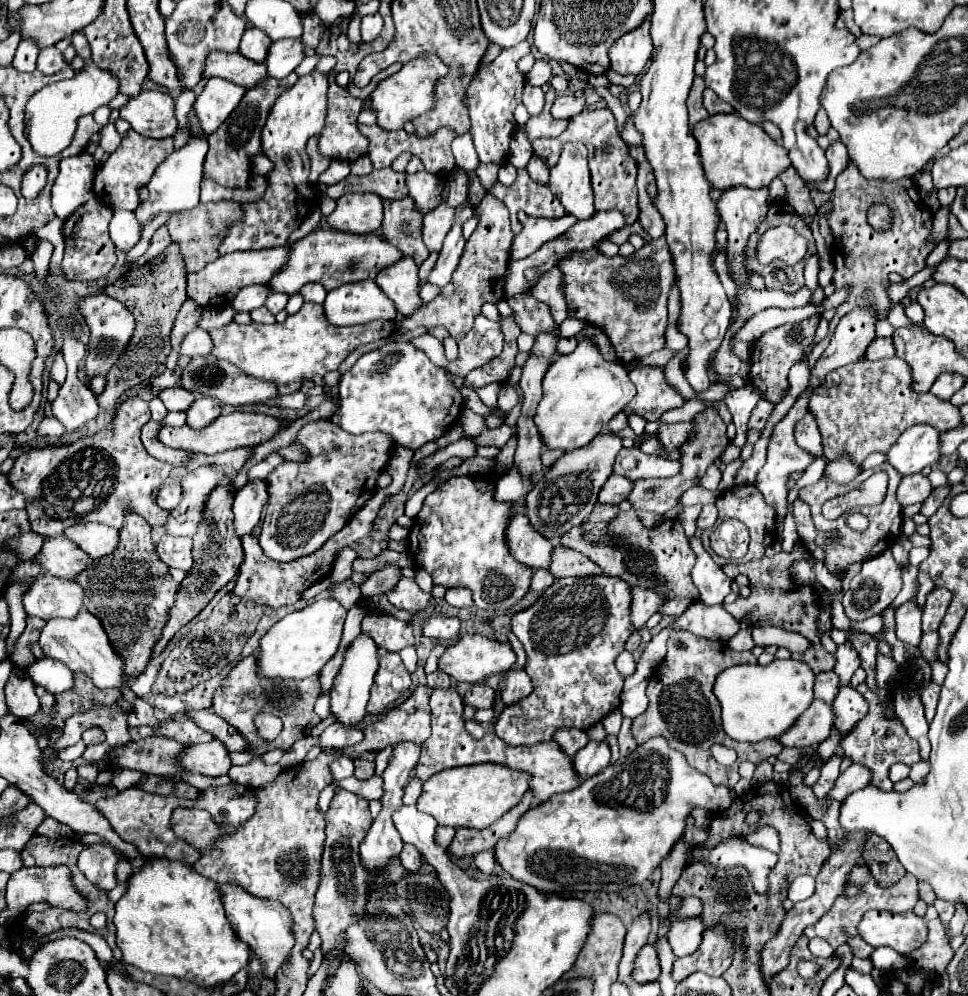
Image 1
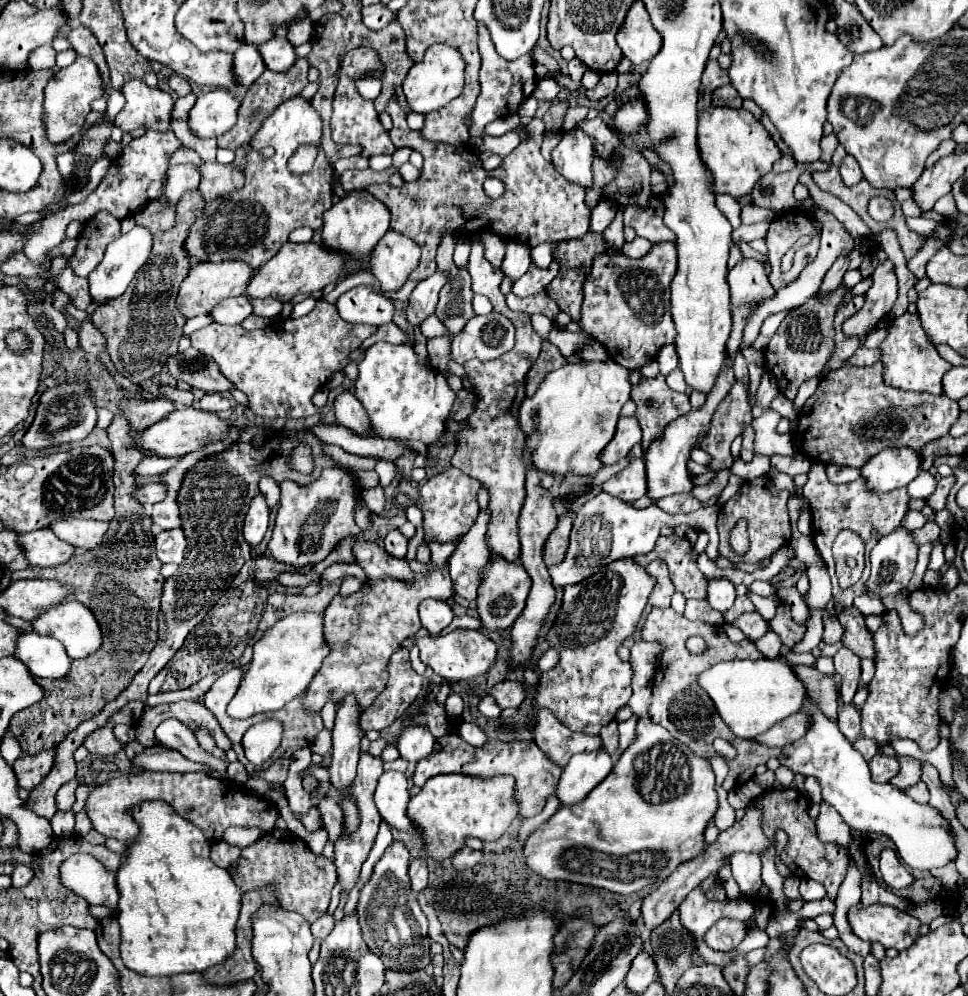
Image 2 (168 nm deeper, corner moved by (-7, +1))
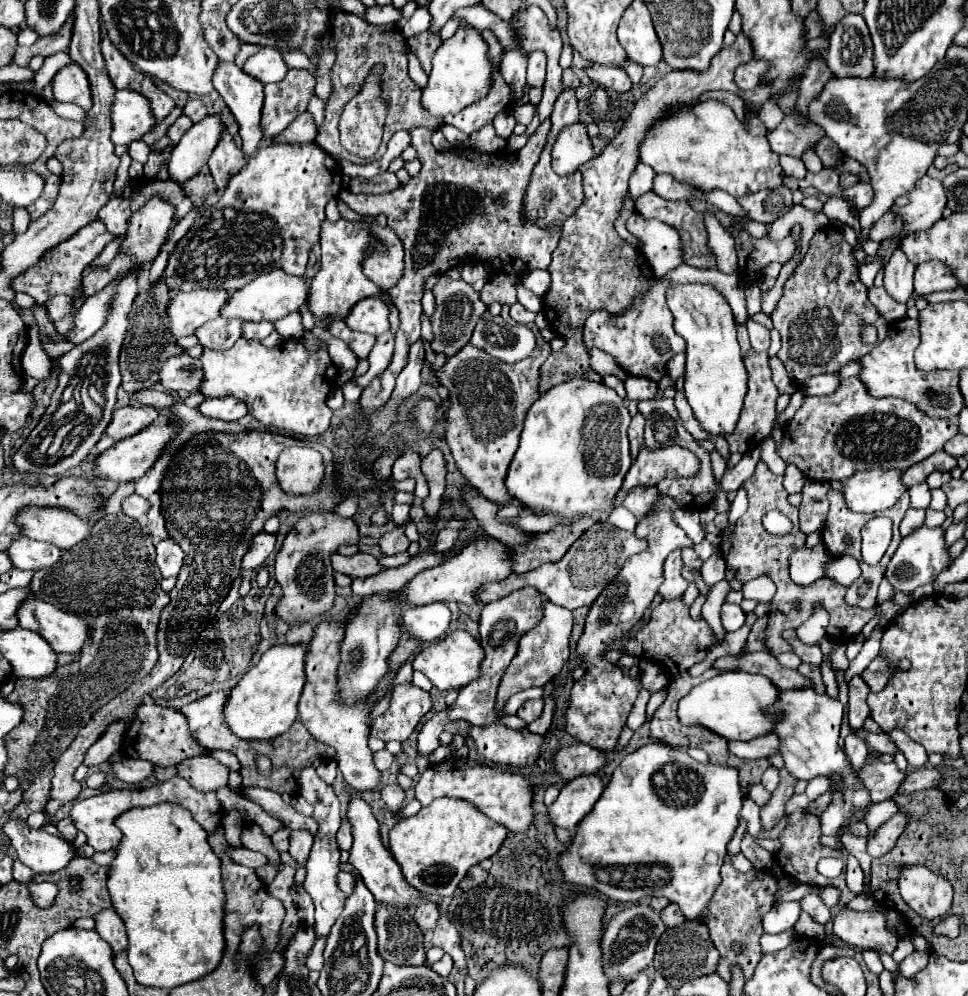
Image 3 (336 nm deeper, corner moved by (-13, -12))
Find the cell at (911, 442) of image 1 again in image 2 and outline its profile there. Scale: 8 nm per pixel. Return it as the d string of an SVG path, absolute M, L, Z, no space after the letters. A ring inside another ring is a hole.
M911 447L885 449L861 467L867 491L887 493L911 483L921 471L921 455Z

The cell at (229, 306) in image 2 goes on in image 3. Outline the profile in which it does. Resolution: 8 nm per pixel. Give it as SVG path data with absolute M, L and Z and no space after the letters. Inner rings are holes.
M215 318L207 324L203 324L195 336L199 338L199 342L207 348L213 350L225 350L231 348L239 338L241 338L241 330L243 328L243 320L235 320L235 318Z

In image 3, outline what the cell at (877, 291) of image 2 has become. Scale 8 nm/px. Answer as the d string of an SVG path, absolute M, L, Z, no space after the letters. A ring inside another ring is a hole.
M897 248L883 270L885 270L883 286L885 286L887 294L893 300L897 300L899 304L905 304L909 300L909 296L913 294L915 266L907 260L907 256L903 254L903 250Z

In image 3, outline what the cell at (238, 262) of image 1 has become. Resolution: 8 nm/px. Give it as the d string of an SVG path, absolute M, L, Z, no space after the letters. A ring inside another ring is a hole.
M193 290L193 292L177 292L171 298L167 314L171 318L171 332L175 338L183 338L193 334L205 322L217 318L221 314L223 304L231 298L227 290Z

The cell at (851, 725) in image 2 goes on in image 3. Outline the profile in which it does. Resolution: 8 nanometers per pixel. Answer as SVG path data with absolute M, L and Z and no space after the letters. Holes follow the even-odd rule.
M849 734L849 736L845 738L845 754L847 754L847 758L849 758L853 770L857 770L857 772L861 770L861 764L865 762L867 752L869 752L867 742L865 742L863 738L859 738L857 734Z

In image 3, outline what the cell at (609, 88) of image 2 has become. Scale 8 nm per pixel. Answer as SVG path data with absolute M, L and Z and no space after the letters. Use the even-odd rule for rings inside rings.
M595 66L595 82L599 82L599 86L609 92L627 92L631 88L631 80L623 68Z

